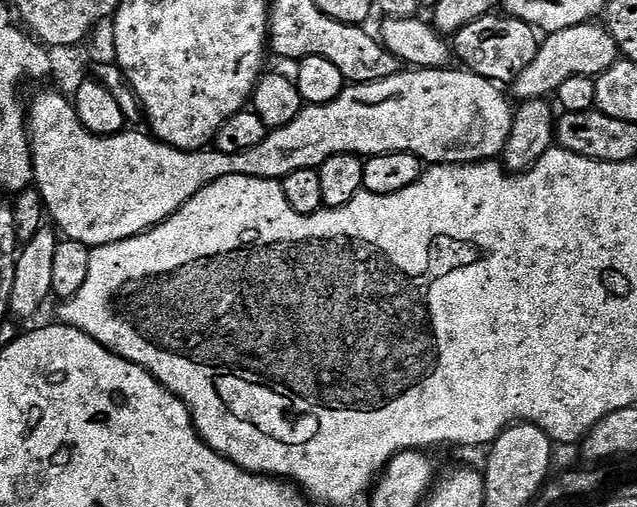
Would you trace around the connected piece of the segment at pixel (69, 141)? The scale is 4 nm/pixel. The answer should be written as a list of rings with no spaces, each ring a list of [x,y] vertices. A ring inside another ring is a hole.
[[[451,67],[401,70],[396,76],[382,78],[382,82],[354,84],[345,87],[344,91],[338,94],[338,98],[334,98],[330,102],[307,105],[300,111],[298,118],[294,118],[294,122],[290,122],[281,128],[271,129],[267,133],[265,140],[259,142],[256,146],[230,154],[222,154],[215,150],[183,152],[177,148],[171,148],[169,144],[163,144],[161,140],[156,139],[151,134],[145,134],[143,136],[142,133],[131,132],[131,130],[125,130],[116,136],[95,136],[94,134],[90,134],[90,130],[86,130],[86,126],[82,126],[82,122],[76,113],[76,105],[69,97],[67,100],[60,92],[40,92],[33,98],[32,104],[30,100],[26,108],[26,127],[32,146],[32,179],[34,181],[34,187],[39,192],[40,197],[44,199],[44,207],[47,215],[50,217],[50,220],[53,220],[51,223],[61,233],[64,231],[63,235],[67,239],[77,240],[78,242],[87,244],[89,249],[98,250],[104,244],[137,236],[148,231],[148,229],[154,227],[156,224],[160,224],[163,220],[175,214],[190,198],[194,198],[194,194],[198,194],[198,190],[202,190],[206,186],[218,182],[218,178],[226,178],[227,176],[253,176],[254,178],[281,181],[286,174],[294,174],[294,170],[306,170],[307,168],[319,169],[320,164],[326,162],[326,158],[334,158],[338,154],[352,154],[361,158],[367,158],[369,156],[377,156],[378,154],[386,154],[387,152],[409,152],[417,156],[421,162],[428,166],[433,164],[479,164],[481,162],[495,161],[503,153],[508,132],[512,129],[513,109],[511,107],[508,108],[509,97],[507,95],[504,97],[500,93],[503,91],[493,81],[482,78],[478,74],[467,70],[459,70],[460,72],[452,71],[453,69]]]

